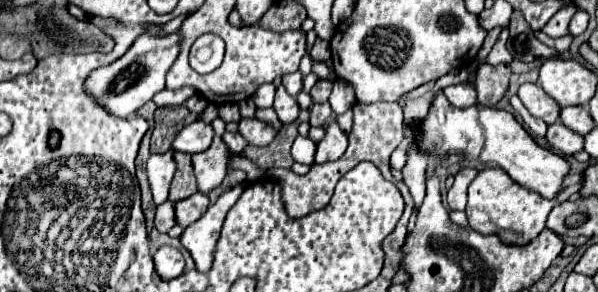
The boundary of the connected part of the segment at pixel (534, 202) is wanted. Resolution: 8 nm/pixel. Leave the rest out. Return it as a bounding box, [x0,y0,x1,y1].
[465,167,570,245]

